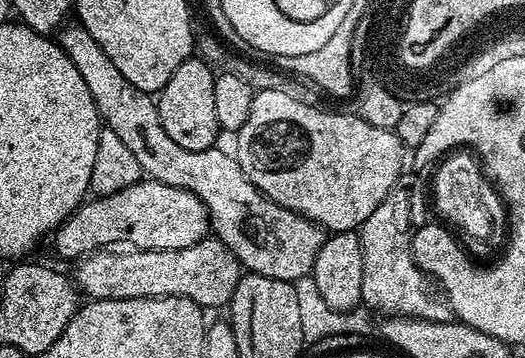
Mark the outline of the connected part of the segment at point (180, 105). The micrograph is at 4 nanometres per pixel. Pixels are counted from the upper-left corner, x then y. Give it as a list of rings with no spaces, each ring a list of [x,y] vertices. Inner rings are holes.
[[[191,57],[172,73],[168,85],[157,92],[158,120],[164,125],[164,133],[184,149],[208,149],[219,142],[220,128],[216,121],[216,89],[214,77],[216,71],[205,59]]]

